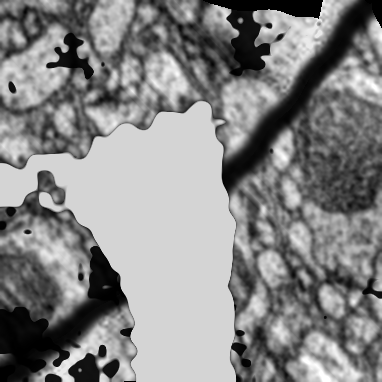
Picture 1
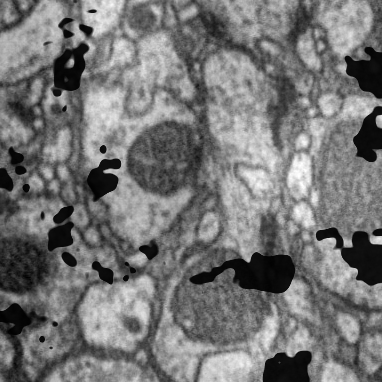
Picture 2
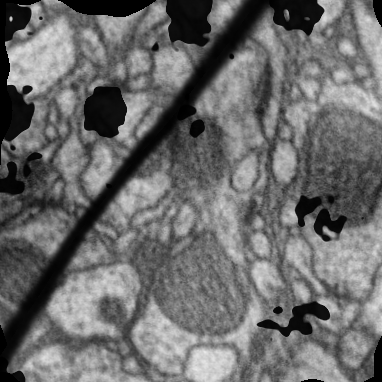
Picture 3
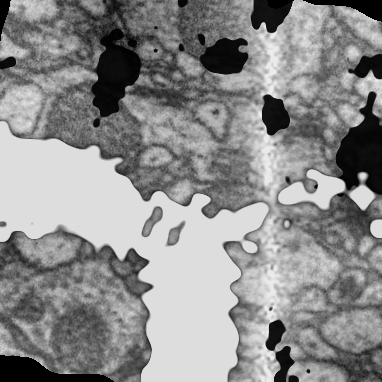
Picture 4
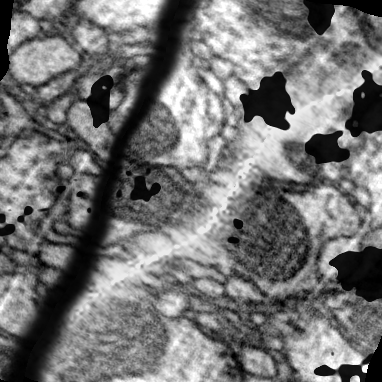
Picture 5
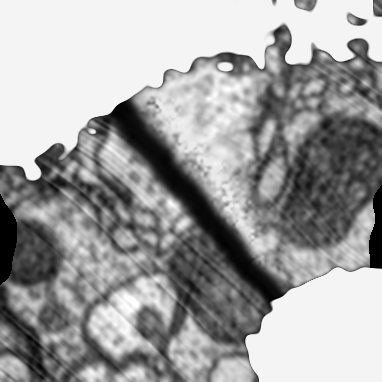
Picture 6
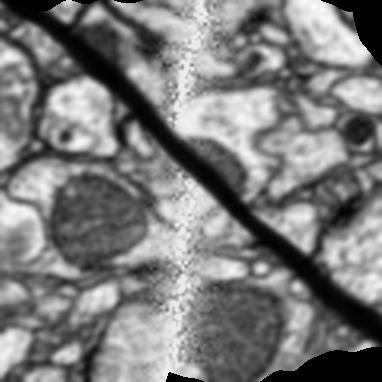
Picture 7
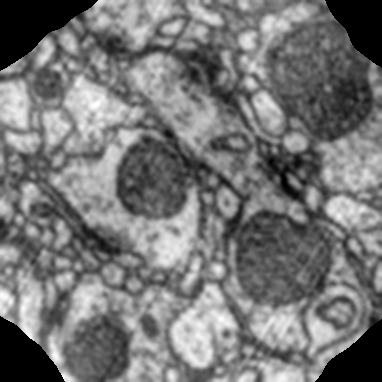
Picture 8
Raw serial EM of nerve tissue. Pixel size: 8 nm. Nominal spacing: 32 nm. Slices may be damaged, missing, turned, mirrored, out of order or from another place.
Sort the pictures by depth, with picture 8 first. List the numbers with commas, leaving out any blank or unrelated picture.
8, 7, 2, 4, 1, 3, 6, 5

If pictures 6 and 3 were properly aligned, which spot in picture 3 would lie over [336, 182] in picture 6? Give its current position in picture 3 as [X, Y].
[347, 171]

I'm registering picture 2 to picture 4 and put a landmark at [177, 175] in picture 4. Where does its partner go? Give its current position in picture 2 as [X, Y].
[194, 204]

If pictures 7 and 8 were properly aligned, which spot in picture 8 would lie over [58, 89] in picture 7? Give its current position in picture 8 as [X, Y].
[194, 366]

